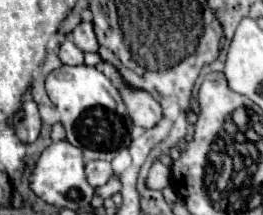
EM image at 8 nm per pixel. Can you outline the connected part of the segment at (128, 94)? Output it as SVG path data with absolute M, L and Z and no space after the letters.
M103 60L95 68L101 70L115 84L115 88L121 92L121 98L123 98L123 102L125 102L125 106L129 110L129 116L131 116L135 126L141 126L141 128L147 130L147 128L153 128L153 126L159 124L159 120L163 116L163 110L161 110L159 102L151 94L125 86L125 82L121 80L119 72L111 64L107 64Z

